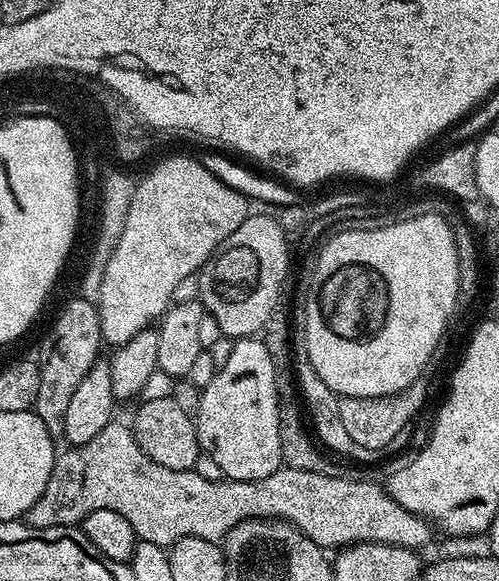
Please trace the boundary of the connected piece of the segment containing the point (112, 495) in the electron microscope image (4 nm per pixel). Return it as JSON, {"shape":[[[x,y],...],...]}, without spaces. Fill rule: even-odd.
{"shape":[[[111,421],[88,441],[79,447],[70,447],[59,454],[54,461],[54,468],[48,477],[48,485],[44,493],[28,509],[24,521],[36,529],[49,527],[73,527],[81,524],[88,513],[96,513],[96,509],[112,509],[112,513],[120,513],[120,517],[132,525],[135,536],[141,541],[152,541],[156,545],[169,549],[180,537],[204,537],[215,541],[225,540],[226,535],[245,519],[283,519],[291,523],[300,533],[307,535],[316,546],[323,549],[343,549],[357,543],[387,543],[388,546],[421,549],[430,539],[431,524],[418,515],[412,515],[404,505],[397,503],[386,491],[385,486],[368,481],[354,481],[343,475],[325,475],[324,473],[304,472],[281,466],[278,470],[268,473],[268,477],[260,477],[249,483],[243,479],[217,479],[215,483],[202,479],[195,471],[177,471],[164,469],[164,465],[156,465],[152,457],[140,449],[133,430],[119,421]]]}

